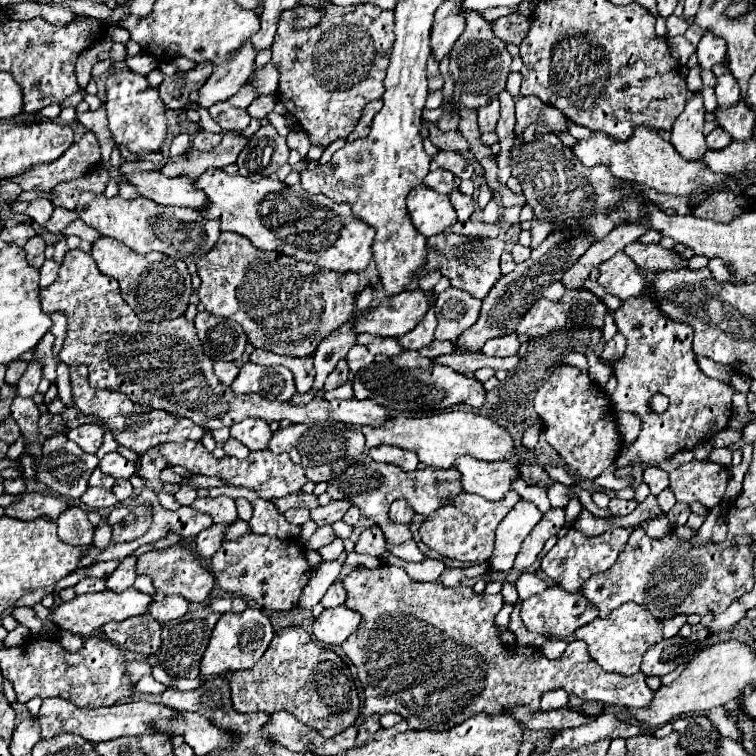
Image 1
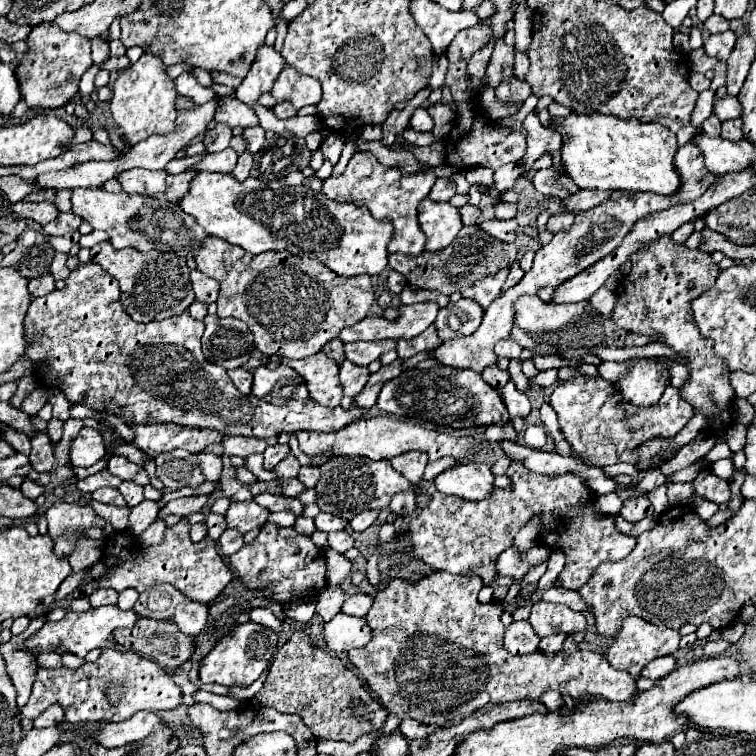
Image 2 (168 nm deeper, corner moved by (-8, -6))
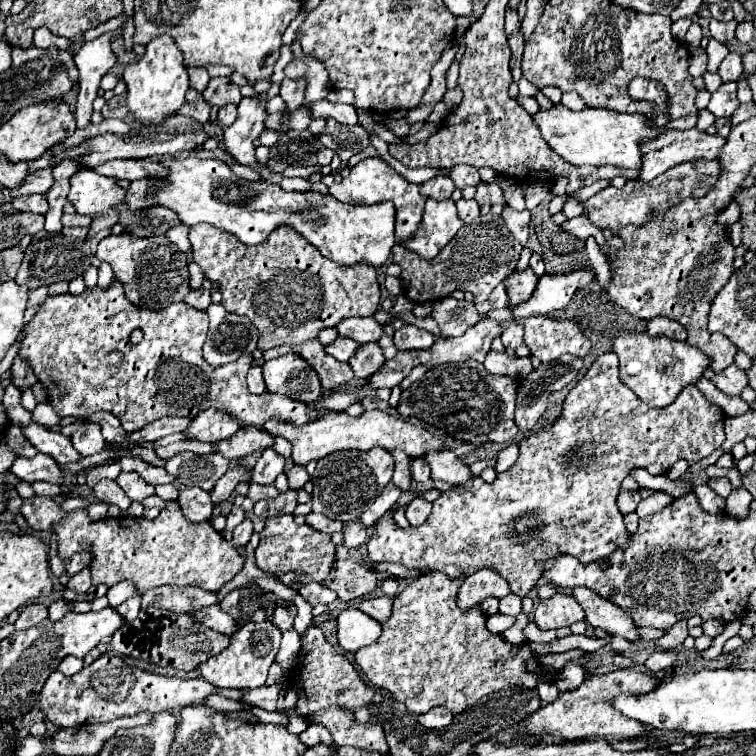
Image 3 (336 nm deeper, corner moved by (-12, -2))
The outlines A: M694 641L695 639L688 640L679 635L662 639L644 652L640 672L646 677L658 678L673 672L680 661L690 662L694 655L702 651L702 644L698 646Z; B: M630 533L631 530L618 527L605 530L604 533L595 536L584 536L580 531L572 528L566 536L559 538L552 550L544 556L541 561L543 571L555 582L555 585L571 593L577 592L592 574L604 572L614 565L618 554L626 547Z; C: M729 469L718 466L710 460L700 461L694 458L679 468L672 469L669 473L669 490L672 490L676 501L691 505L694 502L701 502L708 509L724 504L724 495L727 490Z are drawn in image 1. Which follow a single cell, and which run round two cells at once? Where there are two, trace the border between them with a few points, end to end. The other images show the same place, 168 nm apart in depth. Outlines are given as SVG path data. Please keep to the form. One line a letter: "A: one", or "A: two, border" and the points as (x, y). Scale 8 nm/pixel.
A: one
B: one
C: one

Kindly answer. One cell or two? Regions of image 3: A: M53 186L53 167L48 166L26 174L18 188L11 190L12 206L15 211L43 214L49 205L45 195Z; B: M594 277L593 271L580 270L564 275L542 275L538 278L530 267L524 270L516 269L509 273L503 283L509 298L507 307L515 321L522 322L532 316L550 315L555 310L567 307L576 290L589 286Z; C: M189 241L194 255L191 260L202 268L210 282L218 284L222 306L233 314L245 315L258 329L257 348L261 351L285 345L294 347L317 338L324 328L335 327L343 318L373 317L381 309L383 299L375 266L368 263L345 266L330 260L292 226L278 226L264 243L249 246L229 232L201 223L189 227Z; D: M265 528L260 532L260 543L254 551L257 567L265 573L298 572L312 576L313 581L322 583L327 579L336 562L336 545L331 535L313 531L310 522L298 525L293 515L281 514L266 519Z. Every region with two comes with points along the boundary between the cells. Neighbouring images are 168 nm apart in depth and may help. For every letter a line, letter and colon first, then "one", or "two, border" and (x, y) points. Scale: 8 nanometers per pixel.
A: two, border (44, 195), (42, 193), (31, 193), (12, 199)
B: two, border (538, 278), (528, 299), (516, 305), (509, 305)
C: one
D: one

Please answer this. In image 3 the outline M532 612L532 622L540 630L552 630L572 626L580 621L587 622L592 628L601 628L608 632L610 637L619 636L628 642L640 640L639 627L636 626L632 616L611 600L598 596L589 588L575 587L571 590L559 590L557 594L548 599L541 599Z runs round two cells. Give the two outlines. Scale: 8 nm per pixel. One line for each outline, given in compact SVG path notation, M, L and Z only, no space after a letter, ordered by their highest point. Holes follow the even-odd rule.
M575 587L568 590L569 595L580 603L585 613L585 622L592 628L601 628L610 637L619 636L628 642L640 640L639 627L632 616L611 600L598 596L589 588Z
M559 590L548 599L541 599L532 612L532 622L540 630L552 630L572 626L585 621L585 613L580 603L566 590Z

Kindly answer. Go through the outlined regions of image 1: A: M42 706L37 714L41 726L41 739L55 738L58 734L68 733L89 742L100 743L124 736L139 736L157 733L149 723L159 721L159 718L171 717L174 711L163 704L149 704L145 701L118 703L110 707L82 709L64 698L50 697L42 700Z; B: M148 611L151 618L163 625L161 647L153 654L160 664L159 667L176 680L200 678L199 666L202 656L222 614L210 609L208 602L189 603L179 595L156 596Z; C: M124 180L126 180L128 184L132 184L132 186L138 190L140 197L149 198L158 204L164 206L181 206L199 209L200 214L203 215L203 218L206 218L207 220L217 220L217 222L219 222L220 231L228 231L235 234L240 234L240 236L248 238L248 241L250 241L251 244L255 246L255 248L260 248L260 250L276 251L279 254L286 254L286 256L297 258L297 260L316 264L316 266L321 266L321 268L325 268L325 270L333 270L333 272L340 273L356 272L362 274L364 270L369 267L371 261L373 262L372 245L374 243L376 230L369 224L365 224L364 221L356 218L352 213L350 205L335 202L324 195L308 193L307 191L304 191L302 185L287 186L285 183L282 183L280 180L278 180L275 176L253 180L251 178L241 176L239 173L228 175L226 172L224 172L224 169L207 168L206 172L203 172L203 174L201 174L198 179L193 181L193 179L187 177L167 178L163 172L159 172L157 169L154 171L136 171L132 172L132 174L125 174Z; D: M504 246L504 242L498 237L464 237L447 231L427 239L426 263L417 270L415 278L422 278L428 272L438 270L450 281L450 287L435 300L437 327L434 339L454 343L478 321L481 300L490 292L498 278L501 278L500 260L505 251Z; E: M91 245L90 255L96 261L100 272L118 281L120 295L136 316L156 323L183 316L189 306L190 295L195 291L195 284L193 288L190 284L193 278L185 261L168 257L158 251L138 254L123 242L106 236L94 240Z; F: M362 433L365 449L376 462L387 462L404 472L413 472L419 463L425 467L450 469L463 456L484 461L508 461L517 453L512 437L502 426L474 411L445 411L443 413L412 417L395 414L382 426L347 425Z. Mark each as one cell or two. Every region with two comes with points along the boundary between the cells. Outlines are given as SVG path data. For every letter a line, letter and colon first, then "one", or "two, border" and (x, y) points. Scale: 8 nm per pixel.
A: one
B: two, border (189, 603), (187, 611), (181, 617), (162, 624)
C: two, border (194, 181), (193, 185), (206, 198), (206, 203), (198, 208)
D: two, border (450, 287), (462, 289), (480, 301)
E: one
F: two, border (367, 450), (376, 445), (394, 445), (412, 450), (419, 462)

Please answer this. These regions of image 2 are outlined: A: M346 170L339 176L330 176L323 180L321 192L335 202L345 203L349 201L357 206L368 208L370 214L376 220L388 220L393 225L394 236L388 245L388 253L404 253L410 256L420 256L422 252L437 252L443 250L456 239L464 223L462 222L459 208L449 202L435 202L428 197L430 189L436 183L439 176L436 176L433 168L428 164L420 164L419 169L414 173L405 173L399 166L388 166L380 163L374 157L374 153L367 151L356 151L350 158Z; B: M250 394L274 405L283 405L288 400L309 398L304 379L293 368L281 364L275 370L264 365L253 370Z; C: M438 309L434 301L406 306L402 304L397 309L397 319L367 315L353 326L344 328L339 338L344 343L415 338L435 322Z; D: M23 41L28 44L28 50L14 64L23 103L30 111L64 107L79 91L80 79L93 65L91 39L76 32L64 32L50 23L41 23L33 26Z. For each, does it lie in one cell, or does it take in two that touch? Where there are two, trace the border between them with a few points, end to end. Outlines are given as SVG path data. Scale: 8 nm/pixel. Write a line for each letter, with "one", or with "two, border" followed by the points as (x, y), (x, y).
A: two, border (427, 197), (419, 203), (416, 209), (419, 227), (425, 236), (425, 250)
B: one
C: one
D: one

